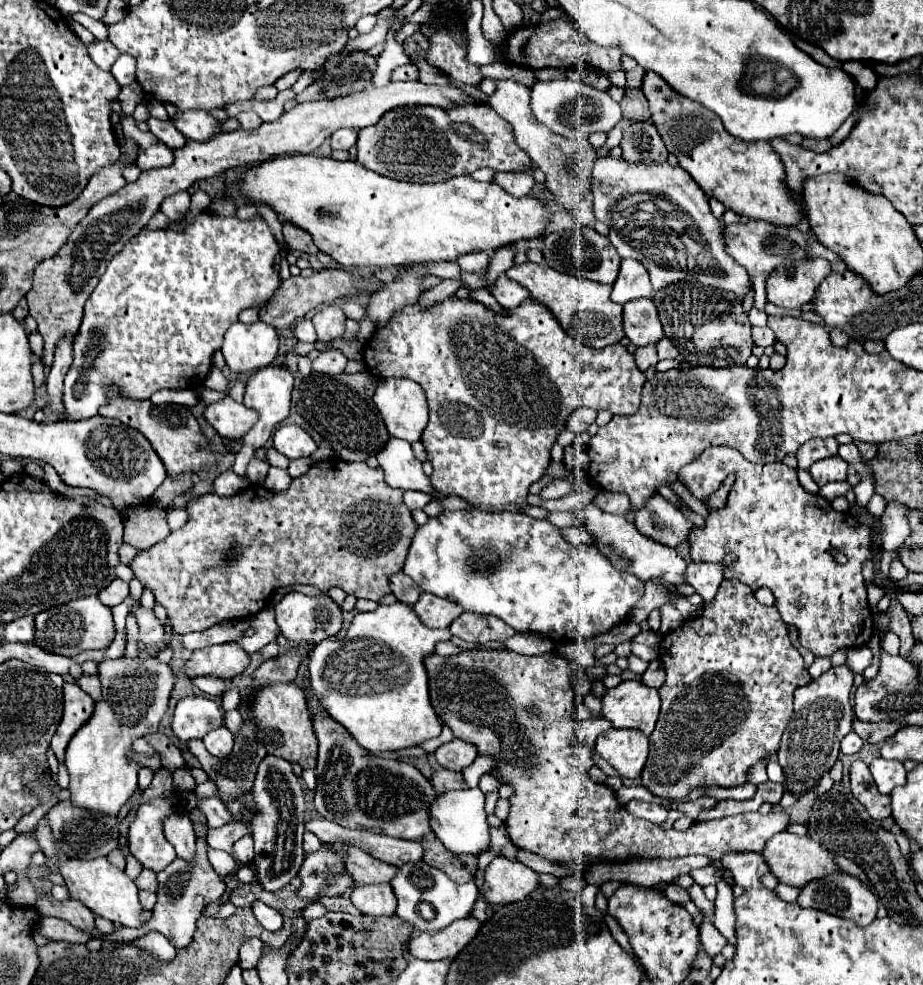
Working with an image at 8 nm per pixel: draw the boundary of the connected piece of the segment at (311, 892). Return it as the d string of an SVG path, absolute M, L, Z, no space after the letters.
M324 845L316 853L306 855L298 875L302 879L298 895L300 899L308 901L314 901L318 897L342 895L348 887L354 885L352 877L344 869L342 855L336 855Z

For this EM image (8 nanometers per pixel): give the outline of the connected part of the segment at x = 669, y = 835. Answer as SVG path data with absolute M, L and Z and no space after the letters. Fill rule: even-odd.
M470 649L460 651L454 657L440 657L436 653L424 659L424 667L428 671L430 683L430 701L438 717L444 725L452 729L456 737L468 741L478 747L478 753L492 755L496 759L496 767L502 771L502 781L516 789L514 797L510 797L510 813L504 821L510 841L532 853L538 853L544 859L556 863L572 863L580 855L590 855L594 859L608 861L624 861L630 857L684 857L684 855L706 855L710 859L722 859L726 851L754 851L760 853L766 841L784 831L788 827L788 815L784 811L762 815L742 813L714 821L694 821L686 831L668 829L664 831L658 825L652 825L644 819L636 819L630 815L624 805L618 803L614 791L608 785L594 783L588 777L588 769L594 765L594 741L600 733L612 729L606 719L588 719L578 725L572 719L574 713L574 679L579 672L585 672L589 681L602 680L607 674L604 667L588 667L583 670L574 662L569 662L558 653L542 653L542 655L518 655L508 649ZM536 707L536 715L530 711Z

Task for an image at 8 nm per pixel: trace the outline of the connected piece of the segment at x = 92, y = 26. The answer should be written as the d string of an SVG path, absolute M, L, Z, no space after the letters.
M74 13L72 17L74 17L74 19L84 19L84 27L86 27L96 39L106 39L106 37L108 37L108 29L106 29L106 25L104 25L102 21L96 21L96 19L92 19L92 17L84 15L84 13Z

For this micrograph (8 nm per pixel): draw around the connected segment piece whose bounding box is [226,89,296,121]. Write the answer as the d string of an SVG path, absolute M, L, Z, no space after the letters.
M288 89L288 91L278 93L278 97L276 97L274 101L256 101L256 99L240 101L240 103L236 103L236 105L226 107L226 111L228 111L230 117L236 117L236 115L242 113L242 111L254 111L256 115L262 117L262 121L274 121L276 117L282 115L284 103L290 101L290 99L294 99L294 97L296 97L296 93L294 93L292 89Z

